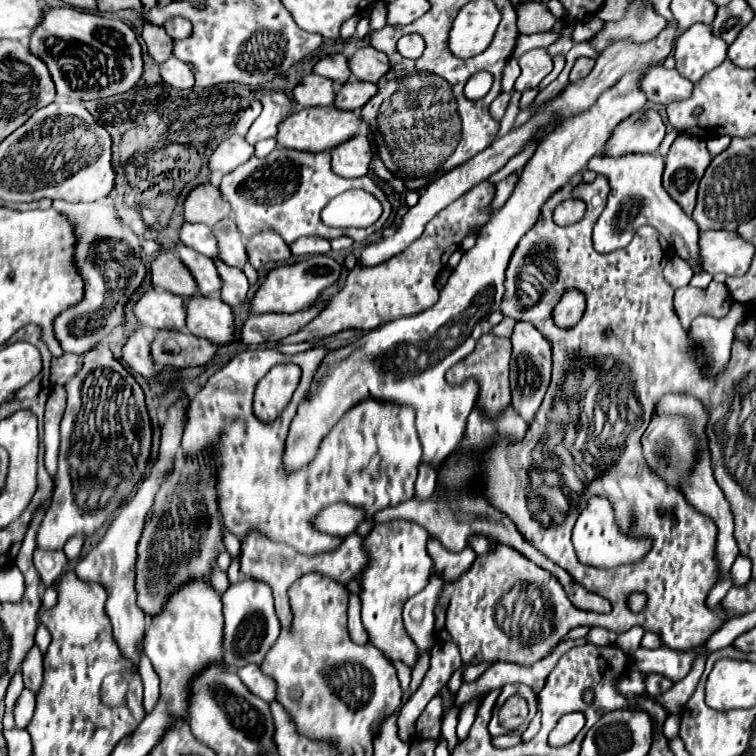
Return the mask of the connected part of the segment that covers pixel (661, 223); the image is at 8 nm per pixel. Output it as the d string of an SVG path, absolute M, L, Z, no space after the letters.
M629 154L621 158L607 158L607 156L593 156L587 164L587 170L603 174L609 178L611 194L609 202L599 216L595 230L593 230L593 246L597 252L611 252L617 248L625 248L631 238L635 236L639 226L651 224L667 240L674 251L691 266L695 272L703 272L699 260L699 228L691 216L683 212L683 208L665 192L661 184L663 174L663 158L653 154Z

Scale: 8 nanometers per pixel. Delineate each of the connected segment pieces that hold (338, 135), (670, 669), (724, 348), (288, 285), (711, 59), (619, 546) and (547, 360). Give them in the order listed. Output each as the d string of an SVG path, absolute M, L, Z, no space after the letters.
M323 106L323 108L305 108L299 112L293 112L293 116L289 116L281 126L279 126L279 134L277 134L277 144L285 146L285 148L295 148L295 150L303 150L303 152L325 152L331 150L347 140L351 140L359 128L361 128L363 120L361 120L361 112L345 112L339 110L335 106Z
M639 648L635 654L631 654L629 668L639 672L659 672L673 682L679 682L689 674L693 666L693 654L687 652L675 652L671 648L657 648L657 650L645 650Z
M734 302L723 319L699 316L693 320L688 337L705 352L703 356L706 363L703 372L707 377L715 378L730 359L733 333L737 324L742 321L743 314L744 306Z
M309 256L307 260L297 262L297 264L279 264L269 272L267 280L261 282L253 298L253 312L257 314L263 314L263 312L293 314L293 312L305 310L323 294L323 290L327 290L341 278L341 270L343 266L331 256Z
M695 24L675 42L677 70L691 82L699 82L707 72L727 60L727 42L717 38L709 26Z
M593 496L587 502L587 508L581 512L581 516L577 518L575 528L573 528L573 546L575 546L577 558L583 564L589 564L595 568L615 568L621 564L639 562L651 550L651 542L653 540L647 536L635 538L635 536L621 532L615 522L613 506L609 504L607 498L601 498L601 496Z
M517 322L517 326L515 326L515 330L513 330L513 334L511 334L511 342L513 342L513 358L511 358L511 390L529 390L531 394L519 394L519 400L525 400L527 404L531 402L531 410L527 410L527 416L523 414L523 406L521 406L521 402L517 402L515 400L515 404L511 404L523 418L525 418L525 422L529 424L533 418L535 418L535 414L537 414L537 410L539 410L539 406L541 406L541 402L543 402L543 396L545 396L545 392L547 392L547 388L549 388L549 382L551 382L551 366L553 366L553 358L551 358L551 344L549 344L549 340L537 330L537 328L533 328L529 322Z

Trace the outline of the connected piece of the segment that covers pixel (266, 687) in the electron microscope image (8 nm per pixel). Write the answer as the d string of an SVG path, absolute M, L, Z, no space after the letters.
M247 664L245 668L239 668L237 674L239 674L239 678L243 680L243 684L245 684L255 696L259 696L259 698L265 700L265 702L275 700L275 680L271 680L271 676L265 676L257 664L253 664L253 666Z

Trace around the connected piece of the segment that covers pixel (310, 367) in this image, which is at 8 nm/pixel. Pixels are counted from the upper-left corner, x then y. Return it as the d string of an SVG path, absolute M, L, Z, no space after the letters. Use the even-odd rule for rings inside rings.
M273 348L245 350L217 370L197 392L191 394L185 412L183 456L205 456L211 448L221 458L219 470L219 506L225 528L241 538L257 528L277 542L291 544L297 552L315 556L339 548L327 544L327 534L313 528L313 518L335 502L361 506L369 514L411 500L415 490L417 466L421 462L421 444L415 430L415 410L409 406L381 404L363 400L353 406L321 442L315 460L307 470L285 474L283 446L289 424L297 406L311 388L311 378L329 350L311 348L293 356L285 356ZM275 364L297 364L301 368L299 386L275 422L261 422L253 414L253 392L257 382ZM317 474L317 478L313 478ZM321 476L321 478L319 478Z

